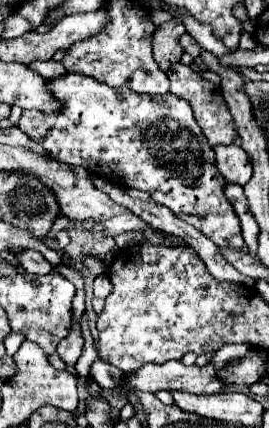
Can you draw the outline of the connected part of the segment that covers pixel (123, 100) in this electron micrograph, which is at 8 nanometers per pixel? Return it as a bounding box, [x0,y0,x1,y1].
[19,73,243,249]

